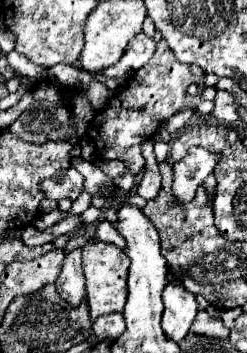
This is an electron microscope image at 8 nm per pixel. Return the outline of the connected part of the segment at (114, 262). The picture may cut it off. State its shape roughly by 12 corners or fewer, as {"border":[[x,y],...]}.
{"border":[[89,240],[81,248],[91,324],[123,312],[129,258]]}

